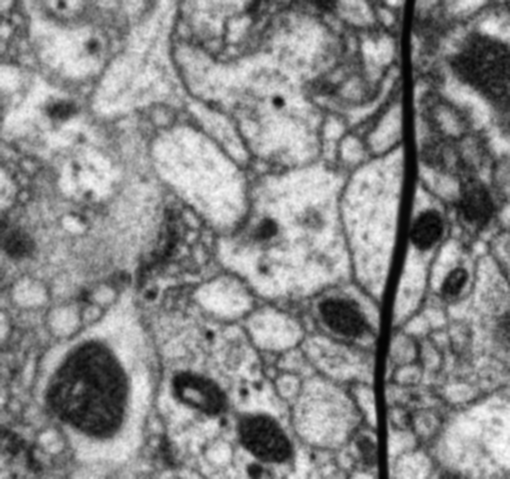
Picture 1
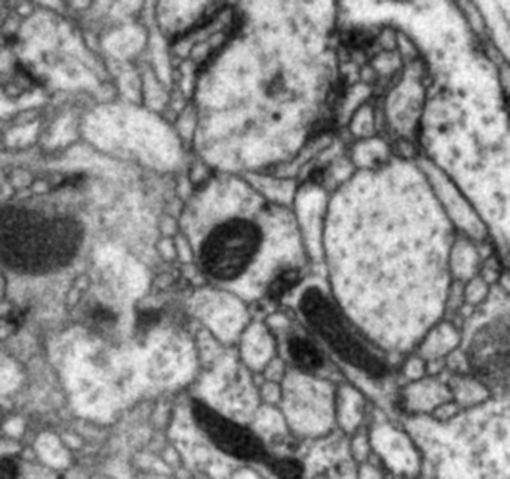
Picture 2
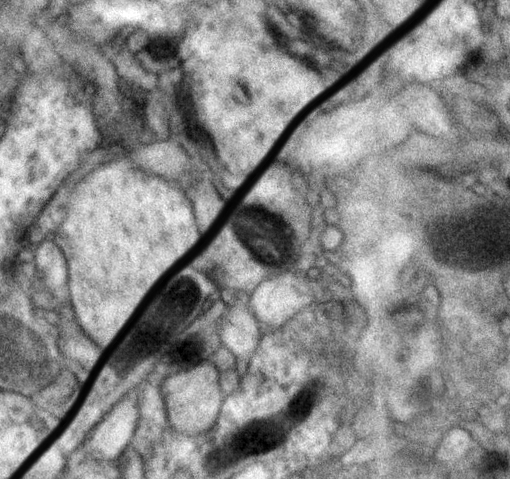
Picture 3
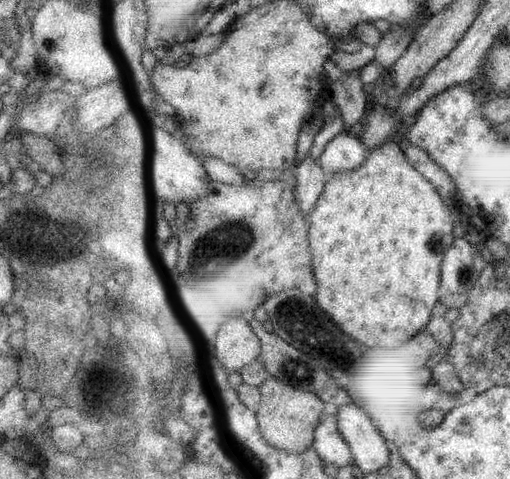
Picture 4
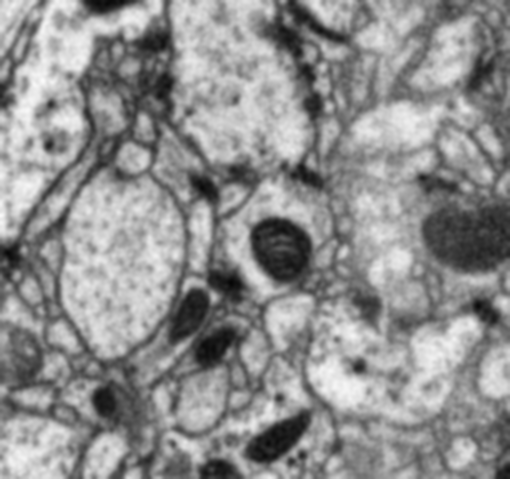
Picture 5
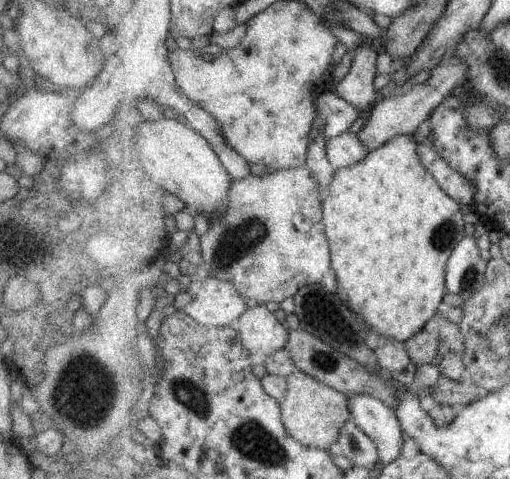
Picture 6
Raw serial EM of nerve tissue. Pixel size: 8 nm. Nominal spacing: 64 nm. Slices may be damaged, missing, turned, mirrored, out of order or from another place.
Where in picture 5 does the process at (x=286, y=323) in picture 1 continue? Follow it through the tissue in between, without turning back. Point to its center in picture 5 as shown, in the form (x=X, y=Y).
(x=252, y=353)

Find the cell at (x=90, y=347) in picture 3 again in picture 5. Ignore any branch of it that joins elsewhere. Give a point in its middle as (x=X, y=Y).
(x=58, y=334)

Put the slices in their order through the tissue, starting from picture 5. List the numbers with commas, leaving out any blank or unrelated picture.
5, 2, 3, 4, 6, 1

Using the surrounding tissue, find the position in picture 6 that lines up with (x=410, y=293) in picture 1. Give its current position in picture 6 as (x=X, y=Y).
(x=427, y=293)

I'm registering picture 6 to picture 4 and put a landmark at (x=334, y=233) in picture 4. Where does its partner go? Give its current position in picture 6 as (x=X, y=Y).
(x=346, y=229)

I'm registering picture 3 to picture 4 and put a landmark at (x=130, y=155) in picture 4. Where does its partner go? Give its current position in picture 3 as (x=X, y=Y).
(x=389, y=153)

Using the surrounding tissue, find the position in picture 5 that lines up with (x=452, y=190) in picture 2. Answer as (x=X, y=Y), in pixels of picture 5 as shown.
(x=57, y=190)

